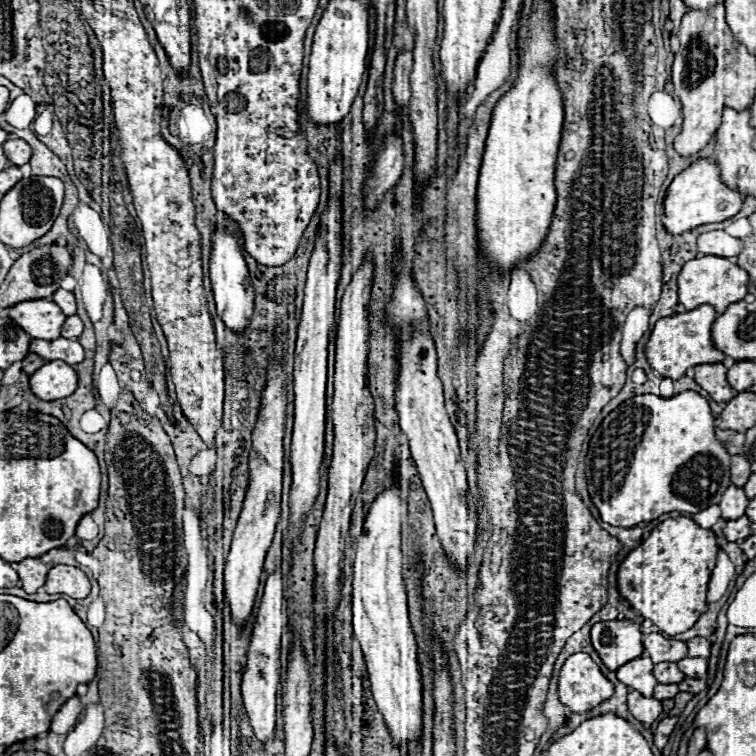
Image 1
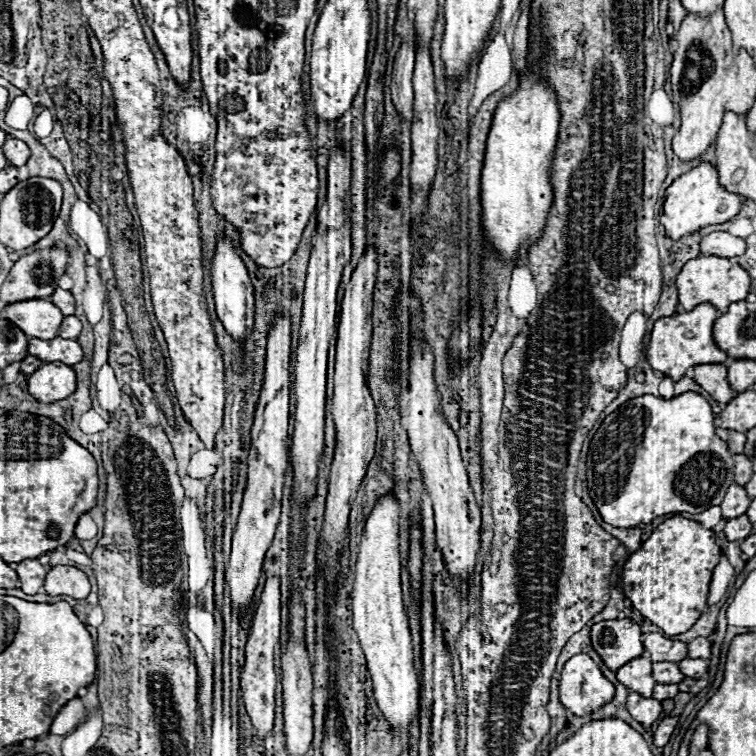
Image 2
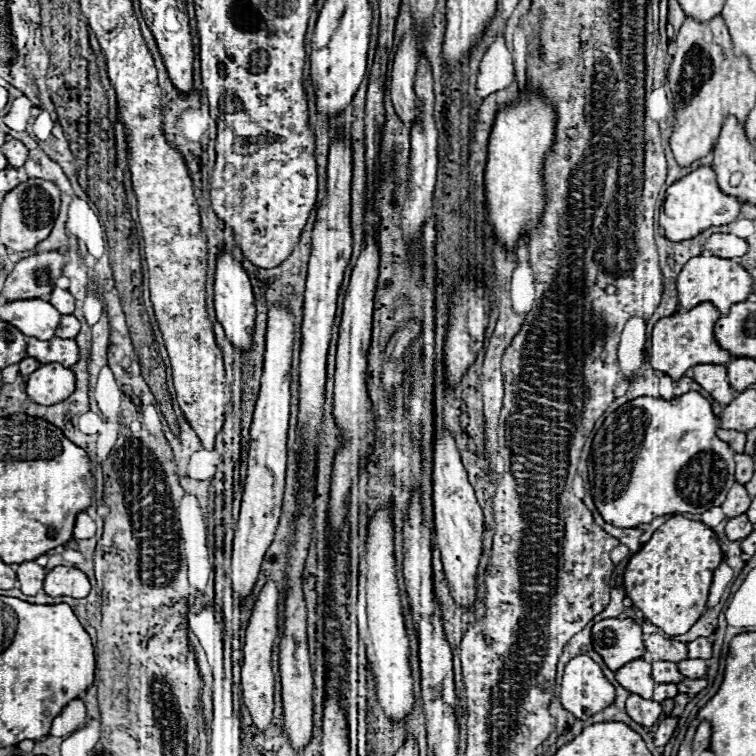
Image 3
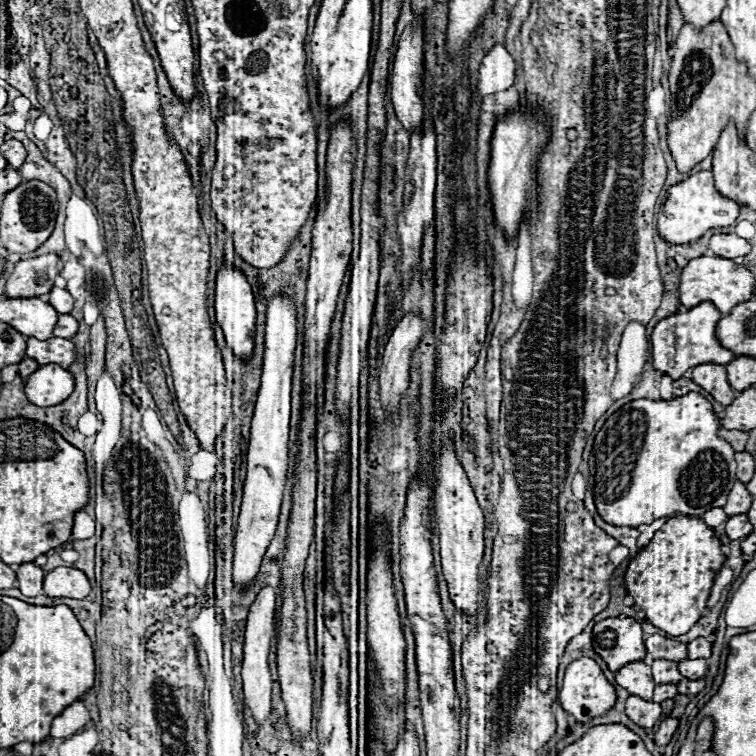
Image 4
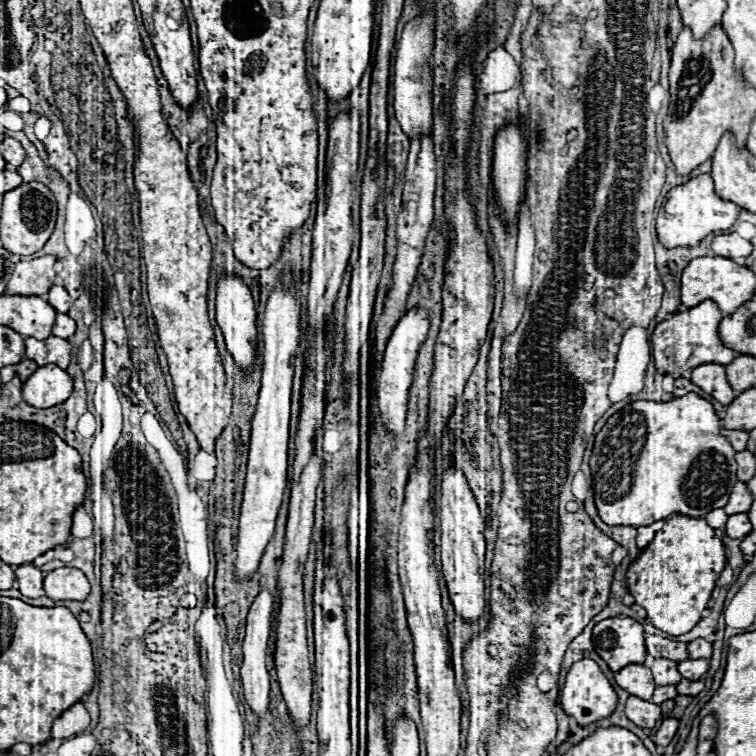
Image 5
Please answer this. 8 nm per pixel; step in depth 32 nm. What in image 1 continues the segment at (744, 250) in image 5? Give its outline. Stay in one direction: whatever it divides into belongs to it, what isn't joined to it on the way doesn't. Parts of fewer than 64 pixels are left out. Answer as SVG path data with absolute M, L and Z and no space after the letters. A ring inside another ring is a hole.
M712 230L712 232L698 234L696 246L698 246L696 250L700 254L714 254L714 256L730 258L730 256L738 256L740 254L742 240L726 234L724 230Z

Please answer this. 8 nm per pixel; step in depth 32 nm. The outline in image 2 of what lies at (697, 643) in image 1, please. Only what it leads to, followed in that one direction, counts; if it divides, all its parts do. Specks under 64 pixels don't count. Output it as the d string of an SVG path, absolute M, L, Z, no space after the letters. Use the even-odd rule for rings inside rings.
M704 636L688 642L688 656L690 658L710 658L710 642Z

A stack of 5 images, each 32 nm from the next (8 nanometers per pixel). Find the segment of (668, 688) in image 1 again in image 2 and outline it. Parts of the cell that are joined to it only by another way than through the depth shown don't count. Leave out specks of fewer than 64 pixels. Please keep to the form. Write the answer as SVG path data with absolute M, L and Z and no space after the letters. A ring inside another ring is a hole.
M656 684L654 688L654 698L656 700L666 700L666 698L674 698L678 694L678 686L676 684Z

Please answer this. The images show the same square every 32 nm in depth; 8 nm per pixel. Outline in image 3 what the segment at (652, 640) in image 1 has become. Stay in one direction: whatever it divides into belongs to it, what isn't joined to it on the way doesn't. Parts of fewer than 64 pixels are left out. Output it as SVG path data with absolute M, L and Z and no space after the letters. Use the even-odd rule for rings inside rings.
M648 634L644 640L648 656L656 660L668 660L668 662L680 662L688 658L688 648L684 642L664 638L660 634Z

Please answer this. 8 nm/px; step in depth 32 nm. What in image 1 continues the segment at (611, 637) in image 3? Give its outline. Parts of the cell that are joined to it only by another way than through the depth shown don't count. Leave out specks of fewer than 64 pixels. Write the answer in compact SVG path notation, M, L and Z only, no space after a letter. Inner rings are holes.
M608 620L592 626L592 646L602 662L616 670L628 660L642 656L642 632L632 620Z

